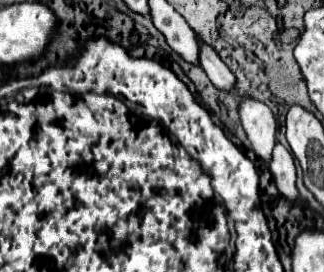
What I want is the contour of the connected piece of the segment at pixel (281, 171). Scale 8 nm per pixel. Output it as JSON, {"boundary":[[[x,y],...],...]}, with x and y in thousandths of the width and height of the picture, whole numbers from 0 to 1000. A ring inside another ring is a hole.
{"boundary":[[[861,526],[849,533],[849,577],[836,585],[836,643],[849,658],[849,680],[867,710],[867,724],[880,724],[892,746],[917,746],[923,739],[923,702],[910,688],[910,599],[898,563]]]}

